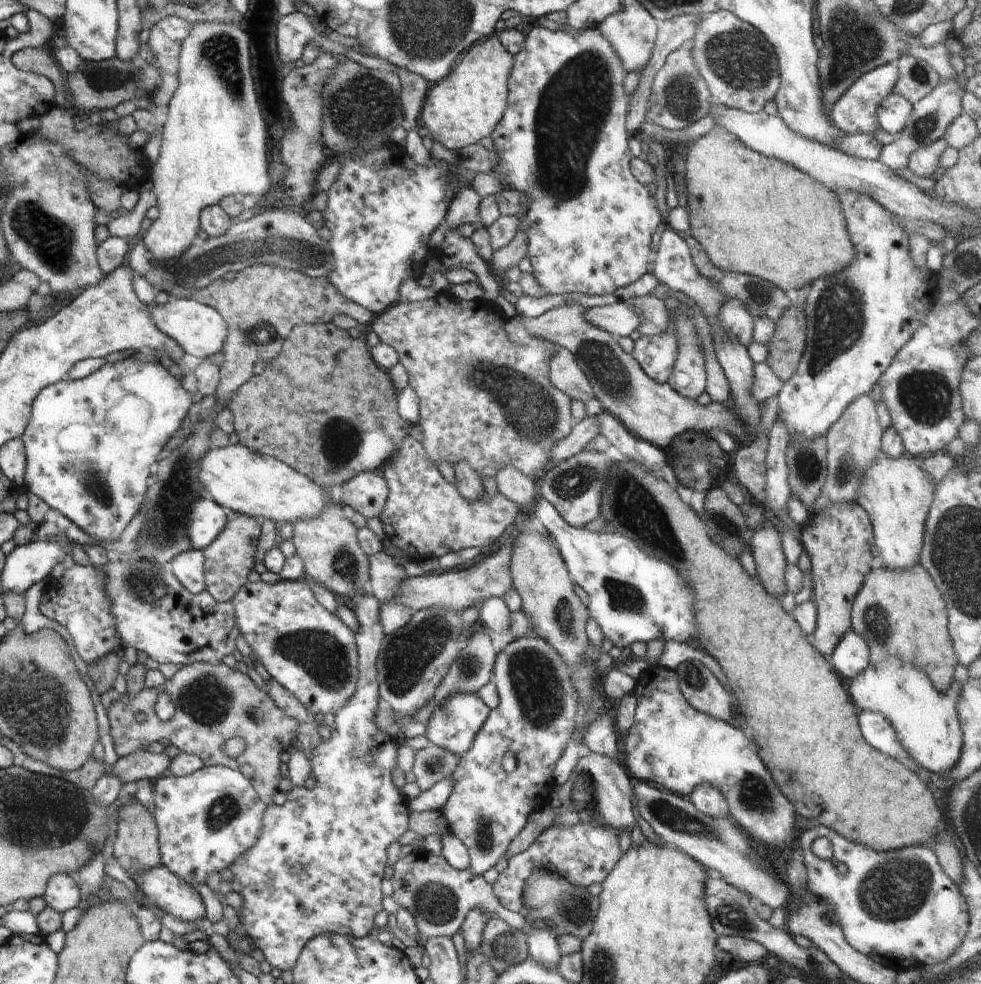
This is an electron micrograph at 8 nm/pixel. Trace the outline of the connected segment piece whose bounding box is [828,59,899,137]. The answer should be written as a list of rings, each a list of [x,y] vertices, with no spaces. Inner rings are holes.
[[[899,60],[881,65],[867,74],[862,75],[857,82],[850,86],[846,93],[828,109],[828,116],[835,128],[845,135],[865,134],[874,137],[879,129],[877,116],[881,103],[895,91],[895,85],[899,76]]]

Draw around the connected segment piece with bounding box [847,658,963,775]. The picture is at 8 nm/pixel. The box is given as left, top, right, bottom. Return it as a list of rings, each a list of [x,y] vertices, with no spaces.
[[[894,658],[876,668],[869,666],[852,680],[847,692],[860,710],[878,710],[888,716],[903,748],[922,768],[944,775],[958,763],[962,755],[963,737],[957,716],[961,690],[960,683],[955,680],[953,686],[940,694],[934,690],[922,670],[918,670],[914,664],[900,664]]]

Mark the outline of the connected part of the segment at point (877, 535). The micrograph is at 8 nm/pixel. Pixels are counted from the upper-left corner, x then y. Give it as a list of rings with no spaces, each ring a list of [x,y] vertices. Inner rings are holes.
[[[879,453],[878,459],[861,479],[857,504],[867,513],[873,529],[873,544],[878,548],[875,565],[886,569],[906,569],[915,566],[921,558],[925,523],[932,505],[935,483],[930,473],[921,466],[922,458],[889,458]]]

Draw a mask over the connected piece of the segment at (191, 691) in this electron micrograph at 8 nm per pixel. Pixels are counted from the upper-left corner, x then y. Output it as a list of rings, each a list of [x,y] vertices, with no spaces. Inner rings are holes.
[[[198,662],[184,666],[172,678],[168,678],[163,686],[150,688],[150,690],[144,688],[135,696],[128,696],[126,693],[121,696],[118,702],[107,702],[107,709],[111,735],[112,739],[114,739],[114,750],[119,758],[126,757],[135,751],[147,751],[148,746],[153,742],[175,746],[181,752],[197,755],[205,767],[221,765],[222,767],[239,771],[250,780],[256,795],[266,806],[273,804],[273,796],[279,791],[278,784],[281,780],[280,753],[287,751],[297,738],[297,720],[293,716],[282,712],[268,694],[254,685],[248,675],[242,674],[238,670],[230,669],[229,666],[222,662],[216,665]],[[161,689],[168,692],[175,707],[174,718],[164,723],[158,719],[154,709]],[[138,712],[146,716],[144,722],[138,723],[135,720],[134,714]],[[233,737],[241,737],[246,743],[246,750],[236,759],[229,758],[221,750],[224,741]]]

